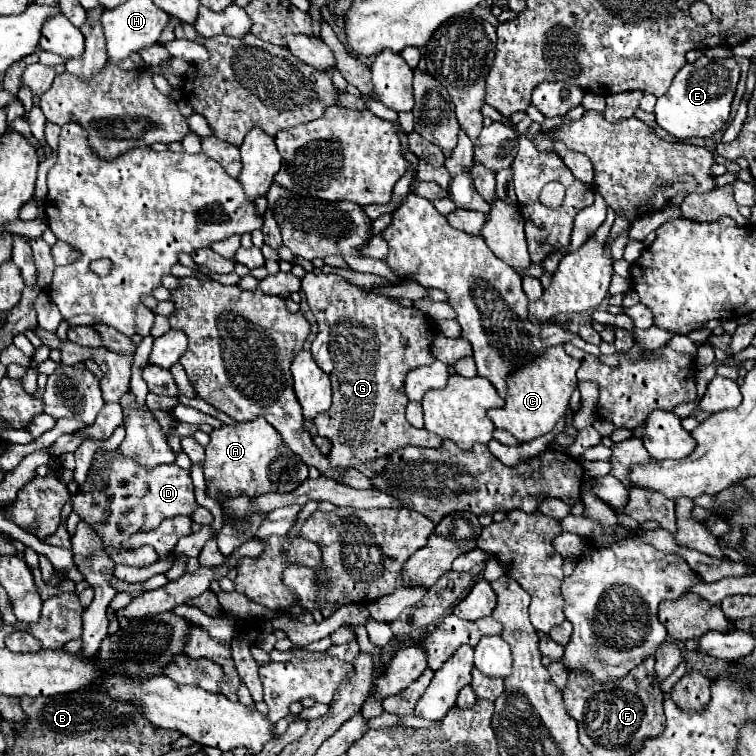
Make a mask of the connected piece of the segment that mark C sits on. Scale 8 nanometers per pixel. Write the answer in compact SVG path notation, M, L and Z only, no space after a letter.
M562 346L546 348L538 360L528 364L526 368L516 370L508 378L508 398L504 408L490 410L488 416L496 428L510 432L518 442L530 442L542 434L548 434L558 420L566 416L568 402L572 392L576 390L578 378L576 370L580 362L564 352Z

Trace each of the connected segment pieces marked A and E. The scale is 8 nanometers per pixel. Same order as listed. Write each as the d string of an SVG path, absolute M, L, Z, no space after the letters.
M256 418L252 422L238 422L210 432L204 476L206 494L220 502L222 496L256 498L266 492L292 492L308 478L308 466L302 464L300 456L290 452L290 448L282 442L282 436L278 436L278 432L274 432L274 428L266 420Z
M702 56L694 64L686 64L674 76L670 90L658 98L654 108L656 124L678 140L686 140L692 136L712 136L728 122L738 76L740 68L734 58L712 60L708 56Z

